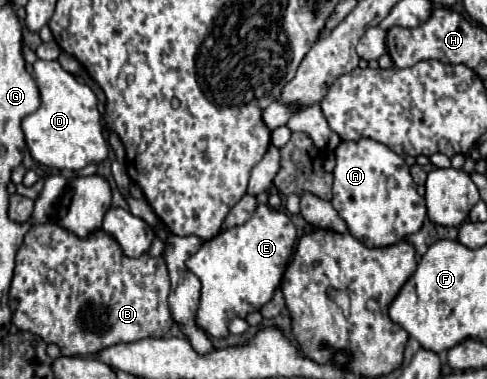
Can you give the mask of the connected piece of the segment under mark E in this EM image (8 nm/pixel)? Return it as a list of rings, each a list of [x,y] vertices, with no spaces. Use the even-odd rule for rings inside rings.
[[[257,205],[251,219],[243,225],[225,229],[217,237],[205,241],[187,261],[187,267],[201,281],[197,325],[213,337],[227,337],[227,325],[233,317],[245,317],[249,311],[261,309],[281,285],[295,241],[297,229],[287,213],[269,209],[267,205]]]

